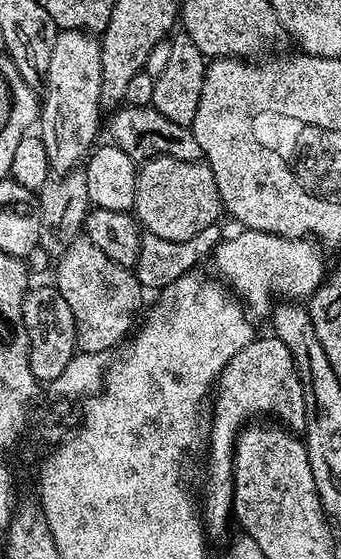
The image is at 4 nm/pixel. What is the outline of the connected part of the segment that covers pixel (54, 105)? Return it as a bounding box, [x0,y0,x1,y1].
[38,30,101,174]

